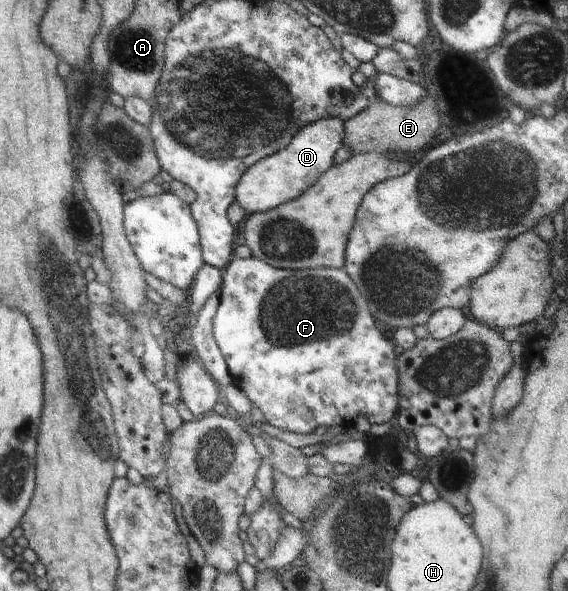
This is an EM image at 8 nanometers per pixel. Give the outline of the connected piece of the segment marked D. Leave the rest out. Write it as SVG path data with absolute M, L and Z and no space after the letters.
M324 117L303 126L283 149L255 162L242 174L235 186L235 200L252 214L298 198L333 165L334 154L343 146L344 137L345 122L339 117Z

